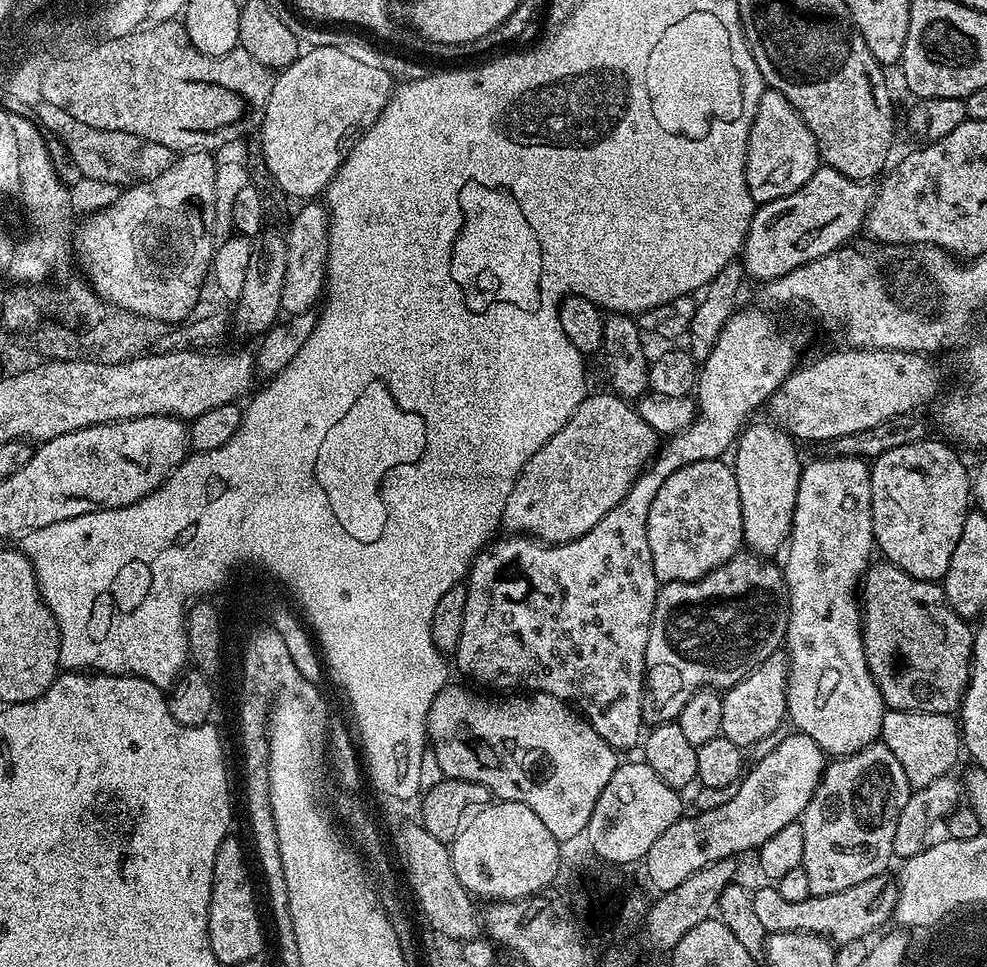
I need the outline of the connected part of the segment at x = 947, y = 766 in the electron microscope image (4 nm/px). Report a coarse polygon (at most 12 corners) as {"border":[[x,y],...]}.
{"border":[[887,709],[881,741],[909,787],[947,775],[960,751],[947,713]]}

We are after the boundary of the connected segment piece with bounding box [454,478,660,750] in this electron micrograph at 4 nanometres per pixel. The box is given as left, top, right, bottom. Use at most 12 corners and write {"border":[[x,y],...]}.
{"border":[[659,479],[466,577],[457,666],[637,747]]}

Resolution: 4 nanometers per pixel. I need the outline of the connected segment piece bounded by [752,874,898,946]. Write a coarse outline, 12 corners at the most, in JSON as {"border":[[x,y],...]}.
{"border":[[895,883],[786,902],[752,892],[765,933],[814,932],[839,946],[893,919]]}

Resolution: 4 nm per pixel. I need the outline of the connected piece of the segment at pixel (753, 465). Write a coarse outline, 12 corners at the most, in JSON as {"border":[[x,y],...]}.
{"border":[[749,423],[734,471],[749,553],[791,537],[802,460],[775,423]]}

